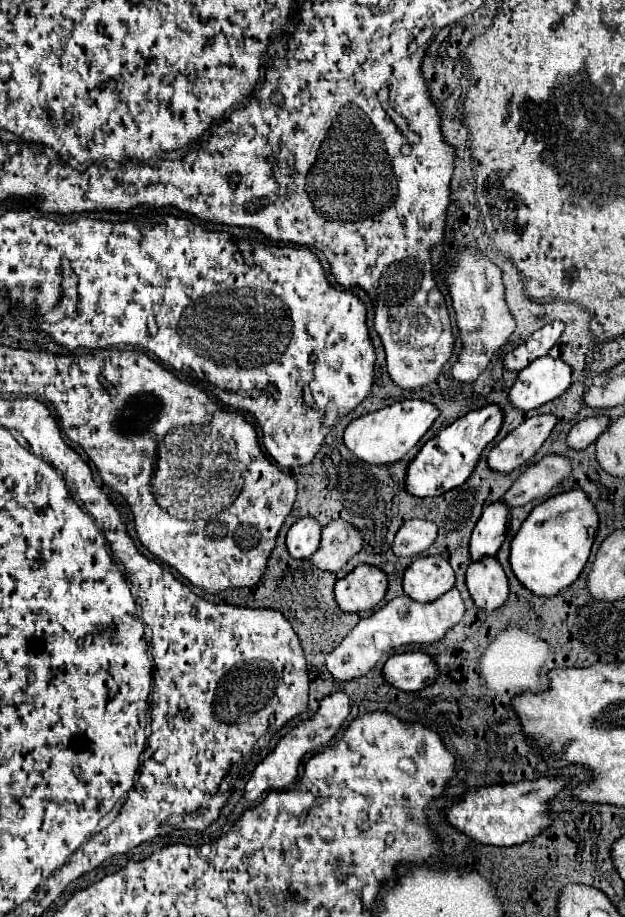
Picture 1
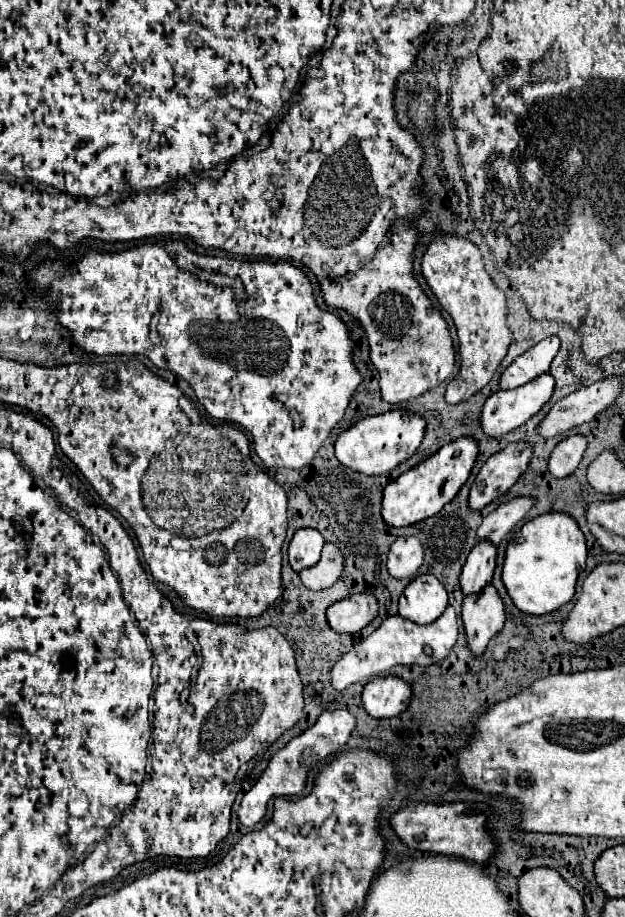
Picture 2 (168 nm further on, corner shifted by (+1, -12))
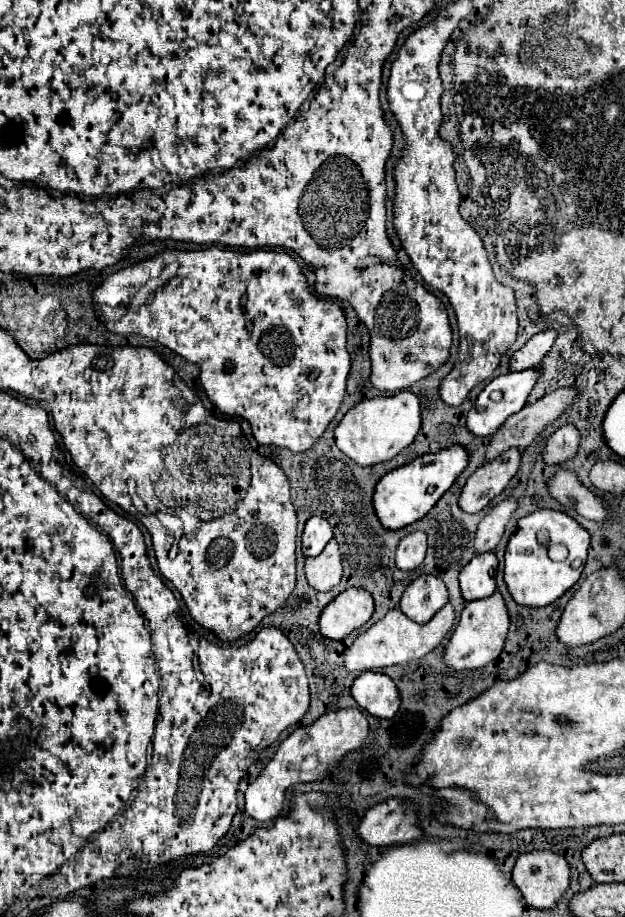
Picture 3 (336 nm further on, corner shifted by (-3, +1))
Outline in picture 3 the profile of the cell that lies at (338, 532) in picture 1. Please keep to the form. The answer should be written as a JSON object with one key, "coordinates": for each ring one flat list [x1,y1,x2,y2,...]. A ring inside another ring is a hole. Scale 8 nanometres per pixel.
{"coordinates":[[332,538,320,556,306,558,304,570,310,588,314,588,316,592,328,592,338,586,342,578,342,560,336,540]]}

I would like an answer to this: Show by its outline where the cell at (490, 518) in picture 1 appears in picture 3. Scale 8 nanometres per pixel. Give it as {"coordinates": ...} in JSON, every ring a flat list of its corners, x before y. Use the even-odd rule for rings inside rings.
{"coordinates":[[494,554,488,556,474,556,460,572,460,590,466,602,482,600,492,596,496,590,494,576,496,576,498,560]]}

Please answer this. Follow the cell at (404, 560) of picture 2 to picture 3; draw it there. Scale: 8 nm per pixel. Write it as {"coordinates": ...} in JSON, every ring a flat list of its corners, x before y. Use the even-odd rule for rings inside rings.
{"coordinates":[[412,532,400,540,396,548,396,568,398,570,414,570,424,562,426,556,426,534]]}

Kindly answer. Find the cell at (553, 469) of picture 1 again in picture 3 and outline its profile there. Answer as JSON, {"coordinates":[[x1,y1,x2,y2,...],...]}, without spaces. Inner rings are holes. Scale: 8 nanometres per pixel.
{"coordinates":[[508,498,504,502,500,502,498,506,494,506,486,516,484,520,478,524,478,532,476,532,476,540,474,540,474,550,476,554,484,554,484,552,494,552,502,534,504,534,504,528,512,516,512,512,516,510,516,500,514,498]]}

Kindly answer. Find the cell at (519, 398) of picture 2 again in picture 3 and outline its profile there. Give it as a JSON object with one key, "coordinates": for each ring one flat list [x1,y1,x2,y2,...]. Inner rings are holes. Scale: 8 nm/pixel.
{"coordinates":[[532,368,532,370,522,370,522,372,508,372,504,376,498,376,494,378,478,396,474,408,468,412,466,416,466,428,474,434,474,436,480,436,480,438,486,438,486,436,492,436,500,424,504,424,504,420,508,416,512,416,514,412,518,412,520,408,524,408,526,404,526,398,530,394,530,390,534,388,538,380,538,370]]}

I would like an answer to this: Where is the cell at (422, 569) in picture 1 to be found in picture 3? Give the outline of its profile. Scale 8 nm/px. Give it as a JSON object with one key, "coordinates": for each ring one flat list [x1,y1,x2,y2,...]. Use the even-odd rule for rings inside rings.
{"coordinates":[[418,576,402,594,400,610,414,622,426,624,448,602,448,590,436,576]]}

